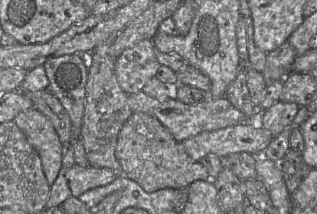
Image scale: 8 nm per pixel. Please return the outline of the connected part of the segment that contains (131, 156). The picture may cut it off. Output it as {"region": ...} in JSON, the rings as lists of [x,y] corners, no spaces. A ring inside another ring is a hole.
{"region":[[[133,112],[122,126],[117,137],[115,156],[121,173],[148,193],[164,188],[180,189],[194,181],[209,179],[207,168],[193,160],[156,117],[144,112]]]}

